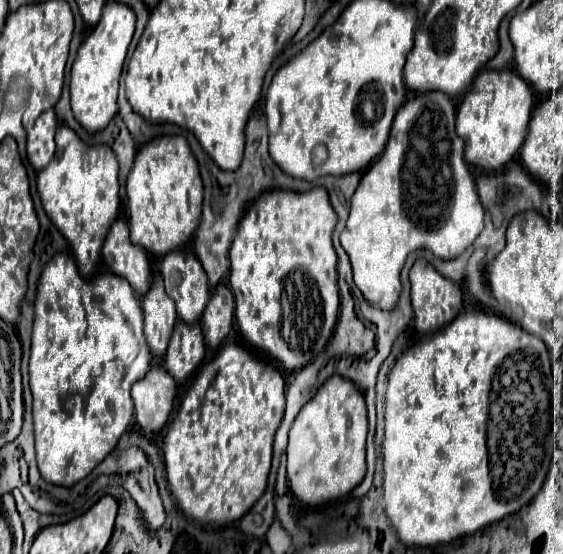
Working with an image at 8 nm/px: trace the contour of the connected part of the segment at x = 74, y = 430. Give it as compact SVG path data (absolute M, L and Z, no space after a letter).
M55 254L39 274L29 356L37 466L45 482L73 486L105 460L133 420L131 384L149 370L151 360L143 334L143 312L133 286L109 272L83 276L73 256Z

